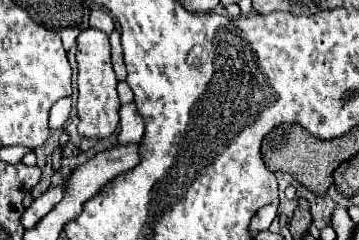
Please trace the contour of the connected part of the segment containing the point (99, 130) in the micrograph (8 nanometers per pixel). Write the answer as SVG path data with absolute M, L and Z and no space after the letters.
M85 30L77 38L77 70L79 70L79 98L77 98L77 112L79 112L79 134L81 136L97 136L107 138L119 124L119 98L117 98L117 78L111 68L111 46L109 36L99 30Z

